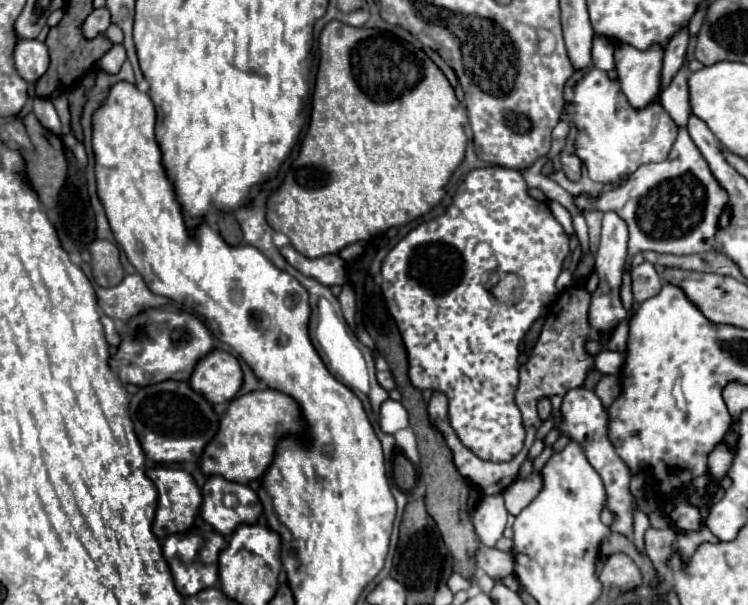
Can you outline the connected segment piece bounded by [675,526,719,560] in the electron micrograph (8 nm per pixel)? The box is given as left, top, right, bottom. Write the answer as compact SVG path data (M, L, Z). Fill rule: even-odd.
M703 526L699 532L681 532L681 534L677 534L675 548L679 550L681 558L687 560L693 554L693 550L703 542L719 542L719 540Z

